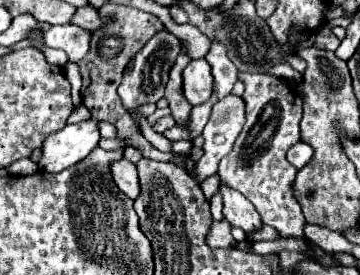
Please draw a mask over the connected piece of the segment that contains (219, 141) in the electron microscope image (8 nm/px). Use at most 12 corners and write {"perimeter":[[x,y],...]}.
{"perimeter":[[228,94],[204,126],[196,180],[216,174],[244,128],[244,98]]}

